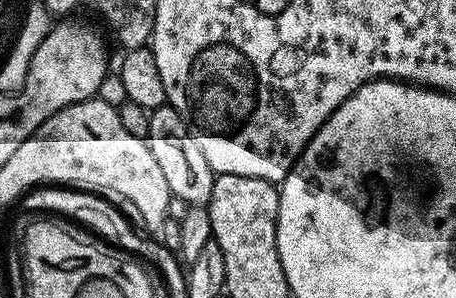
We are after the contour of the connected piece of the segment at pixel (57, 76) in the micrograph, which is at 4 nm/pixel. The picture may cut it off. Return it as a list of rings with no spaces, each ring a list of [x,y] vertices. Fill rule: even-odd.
[[[62,21],[46,36],[38,39],[38,48],[30,59],[30,71],[25,77],[21,91],[30,95],[30,107],[34,111],[22,111],[22,131],[33,135],[51,114],[62,111],[71,103],[83,103],[85,99],[99,94],[98,86],[106,75],[106,47],[94,31],[81,27],[78,23]]]

